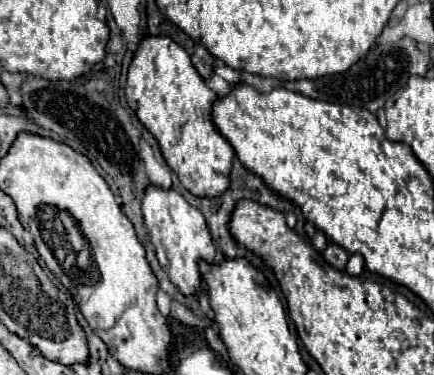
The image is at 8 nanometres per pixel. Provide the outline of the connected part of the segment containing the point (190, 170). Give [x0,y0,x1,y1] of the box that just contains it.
[128,37,234,197]

